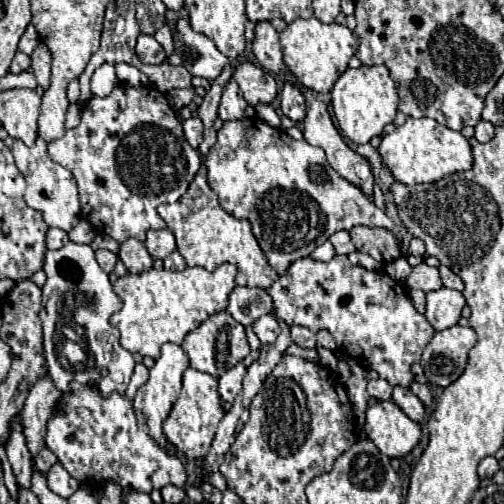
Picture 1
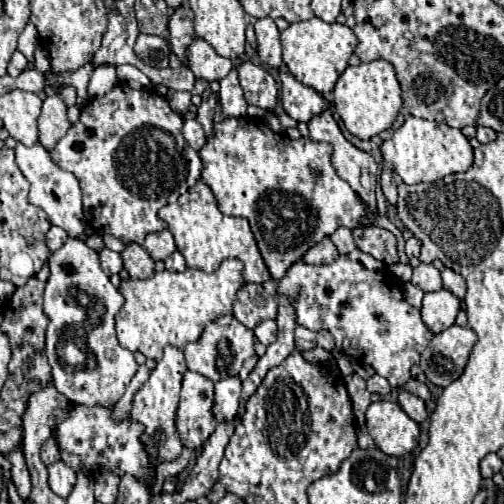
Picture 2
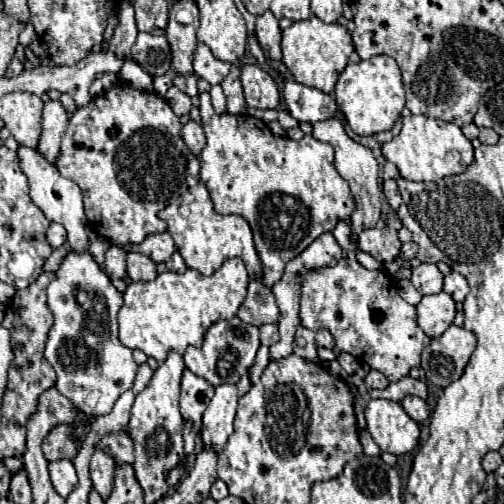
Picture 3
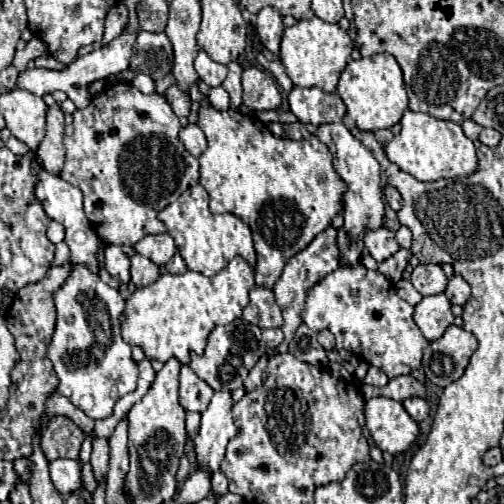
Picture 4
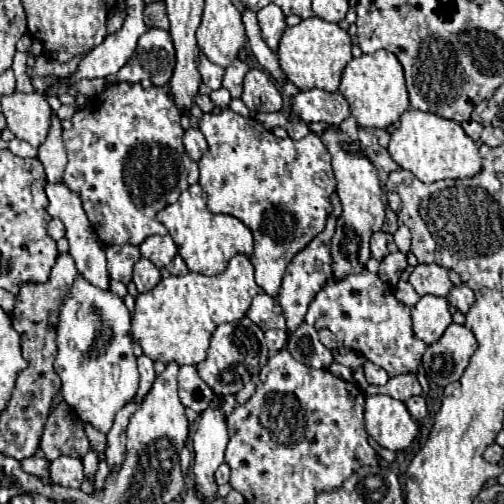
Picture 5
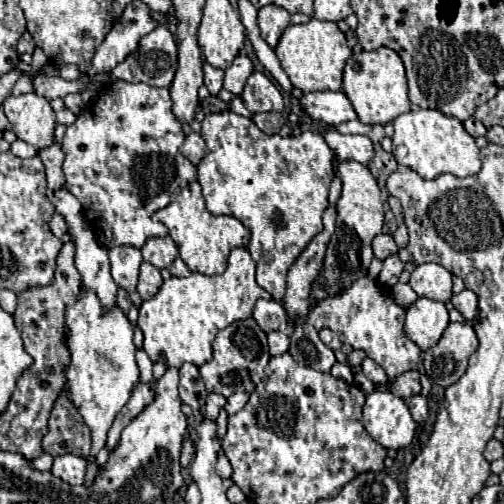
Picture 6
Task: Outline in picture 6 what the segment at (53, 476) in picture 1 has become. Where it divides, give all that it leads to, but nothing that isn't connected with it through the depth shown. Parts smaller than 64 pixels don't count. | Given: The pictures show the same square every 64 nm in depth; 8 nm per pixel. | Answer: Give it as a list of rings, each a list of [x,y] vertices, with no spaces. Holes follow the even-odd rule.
[[[62,454],[54,458],[54,466],[52,466],[52,474],[62,478],[68,484],[82,484],[84,482],[84,474],[86,474],[86,458],[80,456],[72,456],[72,454]]]

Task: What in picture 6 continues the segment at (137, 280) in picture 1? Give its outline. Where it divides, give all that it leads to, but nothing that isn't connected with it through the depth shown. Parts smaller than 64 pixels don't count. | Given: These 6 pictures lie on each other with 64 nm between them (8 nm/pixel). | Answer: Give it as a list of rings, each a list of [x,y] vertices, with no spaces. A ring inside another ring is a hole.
[[[234,248],[228,256],[228,268],[224,274],[218,274],[218,276],[204,276],[204,274],[190,274],[186,278],[168,278],[164,280],[160,292],[152,298],[152,300],[146,300],[142,302],[140,306],[140,318],[138,318],[138,326],[142,328],[144,332],[144,350],[146,354],[150,356],[152,362],[162,362],[166,366],[174,366],[174,368],[180,368],[184,362],[190,362],[190,364],[196,364],[196,366],[202,366],[206,364],[208,360],[212,360],[212,342],[218,334],[218,330],[226,328],[228,324],[236,322],[236,320],[246,320],[252,316],[252,310],[254,310],[254,304],[258,298],[264,298],[264,300],[272,300],[272,296],[260,288],[256,284],[256,262],[252,260],[248,248]]]

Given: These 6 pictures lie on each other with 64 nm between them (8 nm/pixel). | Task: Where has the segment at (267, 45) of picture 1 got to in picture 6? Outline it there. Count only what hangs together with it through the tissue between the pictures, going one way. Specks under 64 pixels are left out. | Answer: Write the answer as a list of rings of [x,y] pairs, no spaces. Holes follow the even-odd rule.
[[[274,4],[262,6],[258,10],[258,28],[260,36],[268,42],[270,48],[274,48],[282,36],[282,32],[290,26],[290,14]]]

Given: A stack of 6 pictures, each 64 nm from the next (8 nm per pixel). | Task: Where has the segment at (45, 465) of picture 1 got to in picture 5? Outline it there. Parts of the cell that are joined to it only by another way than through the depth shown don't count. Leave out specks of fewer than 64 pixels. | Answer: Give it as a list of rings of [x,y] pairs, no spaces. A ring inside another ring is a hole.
[[[60,400],[48,416],[40,450],[48,460],[56,460],[58,456],[80,458],[80,452],[84,458],[84,454],[90,450],[82,420],[76,416],[76,412],[72,412],[72,408],[68,408],[68,404],[64,404],[64,400]]]

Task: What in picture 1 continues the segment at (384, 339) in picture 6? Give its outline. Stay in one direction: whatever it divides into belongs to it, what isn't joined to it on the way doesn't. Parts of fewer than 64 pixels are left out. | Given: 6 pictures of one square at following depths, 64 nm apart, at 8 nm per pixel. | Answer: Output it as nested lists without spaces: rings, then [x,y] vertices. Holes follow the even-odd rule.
[[[334,256],[330,262],[316,262],[312,258],[296,260],[290,264],[288,272],[272,284],[270,296],[274,300],[276,318],[282,318],[288,324],[306,326],[312,332],[326,328],[334,336],[338,350],[360,360],[364,368],[378,372],[378,376],[388,380],[392,386],[408,388],[412,384],[414,376],[410,366],[422,358],[426,344],[434,336],[432,324],[428,324],[428,320],[412,306],[406,288],[402,288],[400,282],[392,280],[386,272],[370,272],[362,266],[350,264],[348,256]]]

